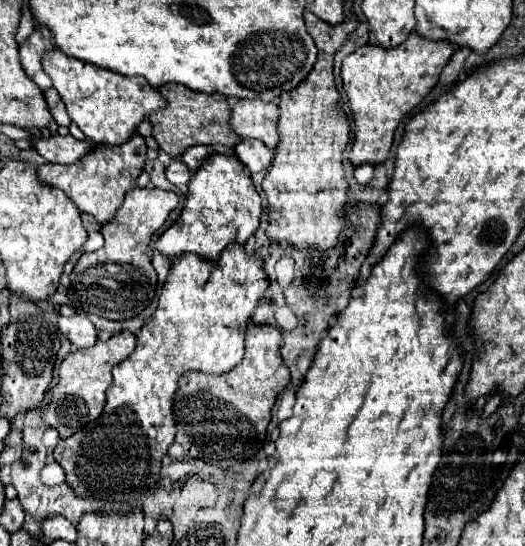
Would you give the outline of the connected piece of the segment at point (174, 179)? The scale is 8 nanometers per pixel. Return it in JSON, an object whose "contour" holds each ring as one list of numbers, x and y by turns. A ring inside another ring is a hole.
{"contour":[[172,158,172,162,170,162,168,168,166,168,166,178,168,178,174,186,184,188,184,186,188,184,188,180,192,178,192,174,190,174,190,170,188,170,188,166,186,166,184,162,180,162,178,158]]}

